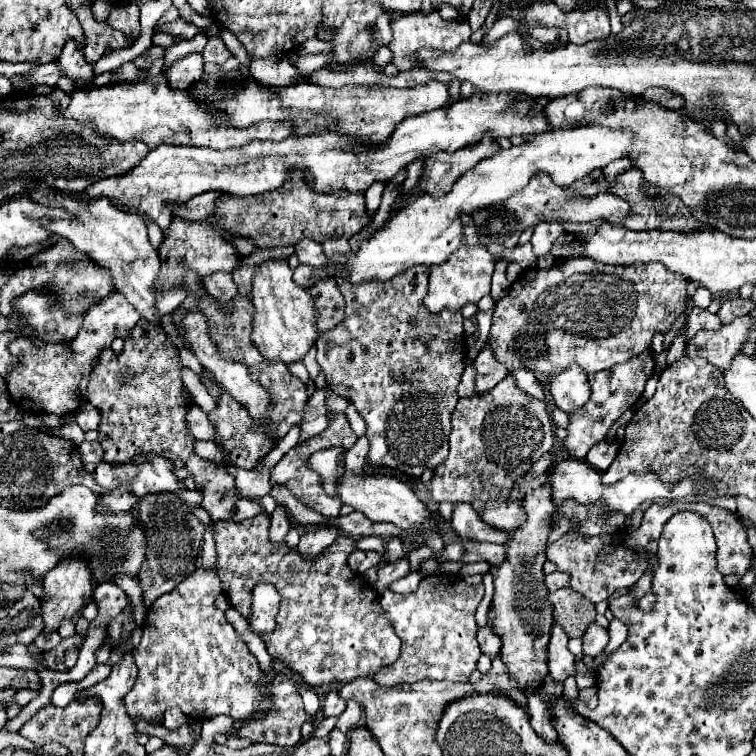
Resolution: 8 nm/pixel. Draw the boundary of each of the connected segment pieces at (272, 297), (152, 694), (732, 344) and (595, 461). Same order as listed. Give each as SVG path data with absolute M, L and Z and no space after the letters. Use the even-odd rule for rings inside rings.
M266 261L252 277L252 303L256 307L252 341L260 345L260 353L270 361L294 363L302 361L310 347L316 343L318 309L306 287L300 287L292 279L292 269L286 261Z
M200 567L192 575L188 575L174 591L158 597L156 603L150 605L142 641L132 651L138 667L138 679L124 699L126 711L134 721L160 721L168 707L182 709L194 721L206 721L216 715L230 715L238 721L246 721L258 713L258 707L266 699L266 695L262 693L260 667L244 639L226 621L224 611L214 605L214 599L218 599L218 590L222 590L218 571Z
M744 315L736 317L728 325L722 325L720 329L698 331L698 335L686 341L684 355L702 357L724 371L730 365L732 357L746 345L746 339L750 337L752 329L754 329L752 317Z
M602 441L602 443L596 443L588 455L586 455L586 463L592 465L594 469L598 471L606 471L610 467L610 463L616 459L618 455L618 443L616 441Z

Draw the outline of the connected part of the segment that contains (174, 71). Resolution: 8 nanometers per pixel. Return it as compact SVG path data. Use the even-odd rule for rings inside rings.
M190 53L184 59L176 61L172 67L164 67L164 75L168 77L172 87L190 89L204 75L204 60L201 53Z

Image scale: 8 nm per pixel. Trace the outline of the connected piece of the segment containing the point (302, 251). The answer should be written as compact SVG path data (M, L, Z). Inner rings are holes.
M302 239L302 241L298 241L296 245L294 245L294 253L296 253L296 257L298 257L298 261L300 263L304 263L304 265L310 265L310 267L318 267L318 265L322 265L324 263L324 251L322 251L322 247L320 247L320 243L316 243L316 241L312 241L312 239Z

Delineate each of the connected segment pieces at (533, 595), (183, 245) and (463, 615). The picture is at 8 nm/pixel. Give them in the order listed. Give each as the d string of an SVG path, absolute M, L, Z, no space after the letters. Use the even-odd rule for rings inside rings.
M540 487L530 491L524 499L524 507L528 513L528 521L512 533L512 541L506 545L506 561L500 567L492 569L494 575L494 599L492 599L492 619L494 631L502 637L502 659L510 669L510 675L520 683L522 691L530 687L538 687L542 679L548 675L546 665L546 645L550 639L552 625L552 605L546 599L548 589L542 583L544 571L542 565L546 561L546 539L550 533L550 515L554 511L550 499L550 487Z
M174 217L170 227L166 229L162 245L160 245L160 257L166 261L166 264L161 267L158 279L156 279L156 287L162 287L164 295L156 301L156 307L158 311L164 309L164 313L168 313L170 309L176 309L186 299L186 292L182 287L187 269L192 269L200 279L204 279L206 275L212 275L216 271L232 273L234 267L238 265L236 249L232 247L232 243L224 239L220 231L216 231L212 223L186 221L182 217Z
M436 573L420 581L414 593L400 595L384 591L380 605L390 619L396 635L402 639L402 653L390 667L382 667L374 681L382 687L400 683L416 683L422 679L444 679L454 683L468 683L470 675L478 669L478 657L482 655L476 633L476 607L484 597L484 585L468 585L458 575Z

